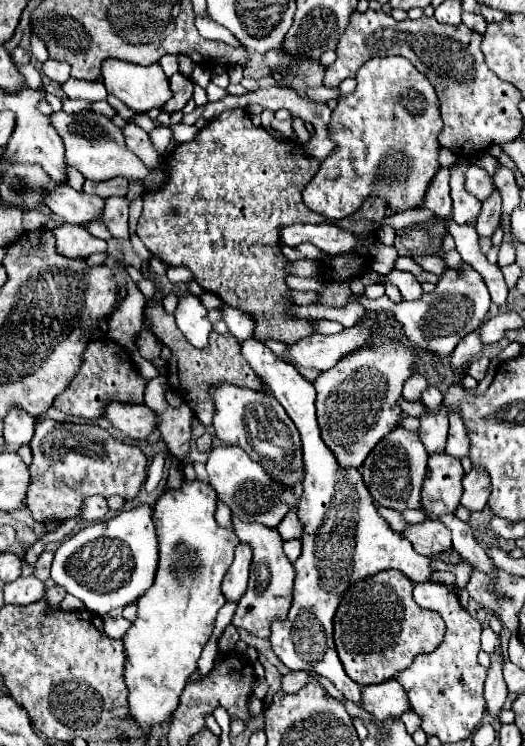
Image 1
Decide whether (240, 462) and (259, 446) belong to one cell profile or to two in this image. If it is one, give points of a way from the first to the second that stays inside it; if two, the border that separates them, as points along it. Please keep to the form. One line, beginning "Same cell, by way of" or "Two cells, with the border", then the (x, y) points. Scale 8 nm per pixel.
Two cells, with the border (221, 444), (240, 446), (254, 461), (263, 466), (272, 476), (272, 479), (284, 483), (289, 488), (293, 487)

